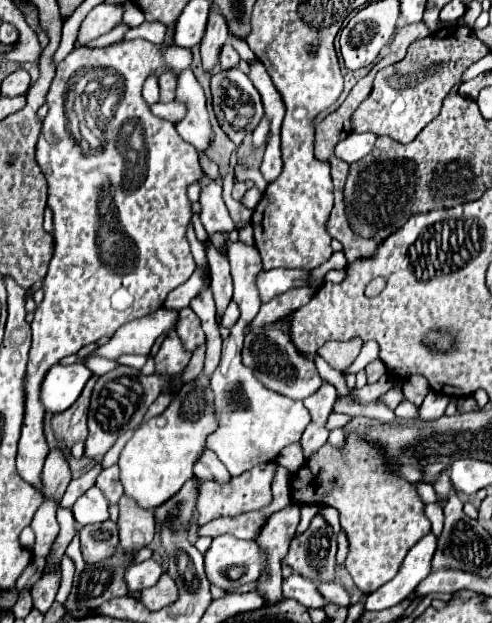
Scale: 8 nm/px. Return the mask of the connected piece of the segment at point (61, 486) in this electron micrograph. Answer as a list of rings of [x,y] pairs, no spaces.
[[[52,449],[46,457],[44,471],[42,471],[44,497],[54,497],[56,501],[60,501],[70,479],[72,479],[72,471],[66,453],[62,449]]]

